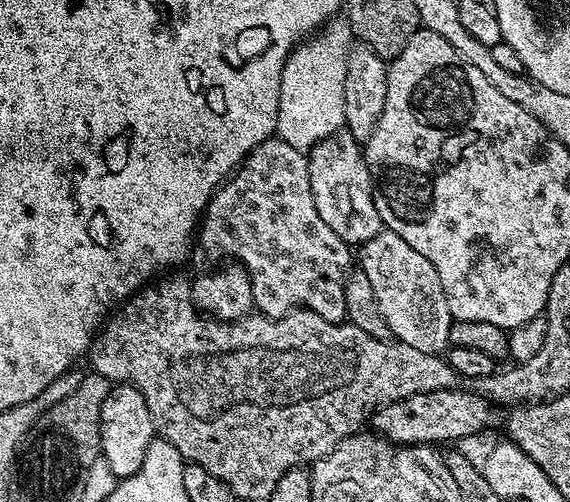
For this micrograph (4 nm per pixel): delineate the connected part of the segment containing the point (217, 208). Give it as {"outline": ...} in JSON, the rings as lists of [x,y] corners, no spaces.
{"outline":[[[273,138],[262,142],[258,146],[254,146],[254,150],[250,150],[250,154],[242,161],[240,167],[235,169],[232,175],[213,192],[207,208],[202,213],[202,227],[198,232],[198,244],[204,247],[204,252],[210,259],[220,260],[223,258],[225,252],[226,255],[232,256],[228,258],[239,262],[247,270],[248,277],[252,279],[252,302],[255,311],[259,315],[269,318],[279,318],[295,309],[309,308],[314,314],[318,314],[335,324],[341,323],[345,319],[346,296],[344,294],[344,278],[350,271],[350,265],[348,263],[351,260],[353,263],[354,252],[345,240],[338,238],[338,234],[334,234],[334,230],[330,230],[330,226],[326,226],[326,222],[322,222],[322,214],[318,214],[318,206],[314,206],[314,194],[310,190],[308,157],[301,149],[290,146],[290,142]]]}

